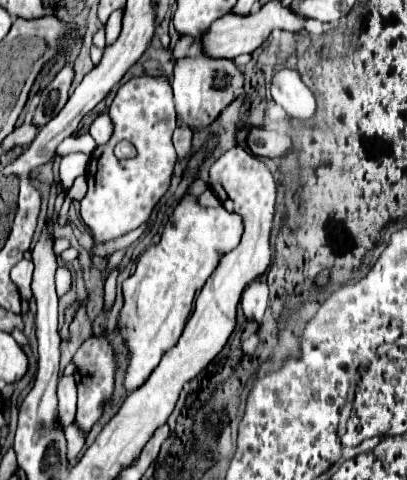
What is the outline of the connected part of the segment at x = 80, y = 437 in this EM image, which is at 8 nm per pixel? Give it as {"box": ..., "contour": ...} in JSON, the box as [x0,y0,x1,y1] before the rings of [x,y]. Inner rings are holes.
{"box":[64,424,84,462],"contour":[[[70,424],[64,430],[64,436],[66,436],[66,442],[68,442],[68,462],[72,462],[84,446],[84,434],[80,432],[80,428],[76,424]]]}

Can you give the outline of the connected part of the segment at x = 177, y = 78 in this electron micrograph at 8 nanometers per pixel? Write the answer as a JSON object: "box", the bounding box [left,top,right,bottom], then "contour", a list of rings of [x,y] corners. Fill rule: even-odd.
{"box":[174,44,244,130],"contour":[[[194,44],[194,56],[178,60],[174,68],[174,102],[178,118],[184,126],[202,130],[208,128],[220,112],[236,98],[236,90],[242,88],[244,78],[232,60],[212,60],[200,52],[200,44]]]}

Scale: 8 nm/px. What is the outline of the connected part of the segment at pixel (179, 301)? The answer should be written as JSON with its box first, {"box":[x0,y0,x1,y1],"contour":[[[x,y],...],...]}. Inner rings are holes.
{"box":[120,194,242,392],"contour":[[[182,194],[172,210],[172,218],[164,226],[160,242],[142,252],[136,272],[124,280],[120,328],[130,350],[130,362],[124,376],[128,392],[144,384],[148,374],[152,374],[152,368],[160,362],[160,356],[176,344],[190,316],[196,292],[214,272],[220,258],[240,244],[242,234],[242,216],[228,212],[226,208],[204,208],[198,204],[196,196]]]}

